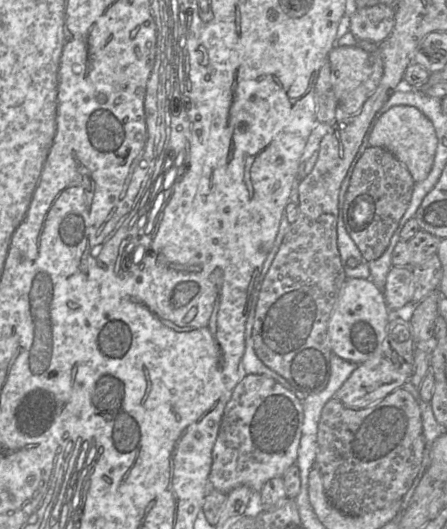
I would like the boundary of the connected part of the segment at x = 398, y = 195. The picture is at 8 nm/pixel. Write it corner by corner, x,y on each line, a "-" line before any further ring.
368,147
354,166
344,202
345,227
367,261
381,257
409,207
415,181
390,151

